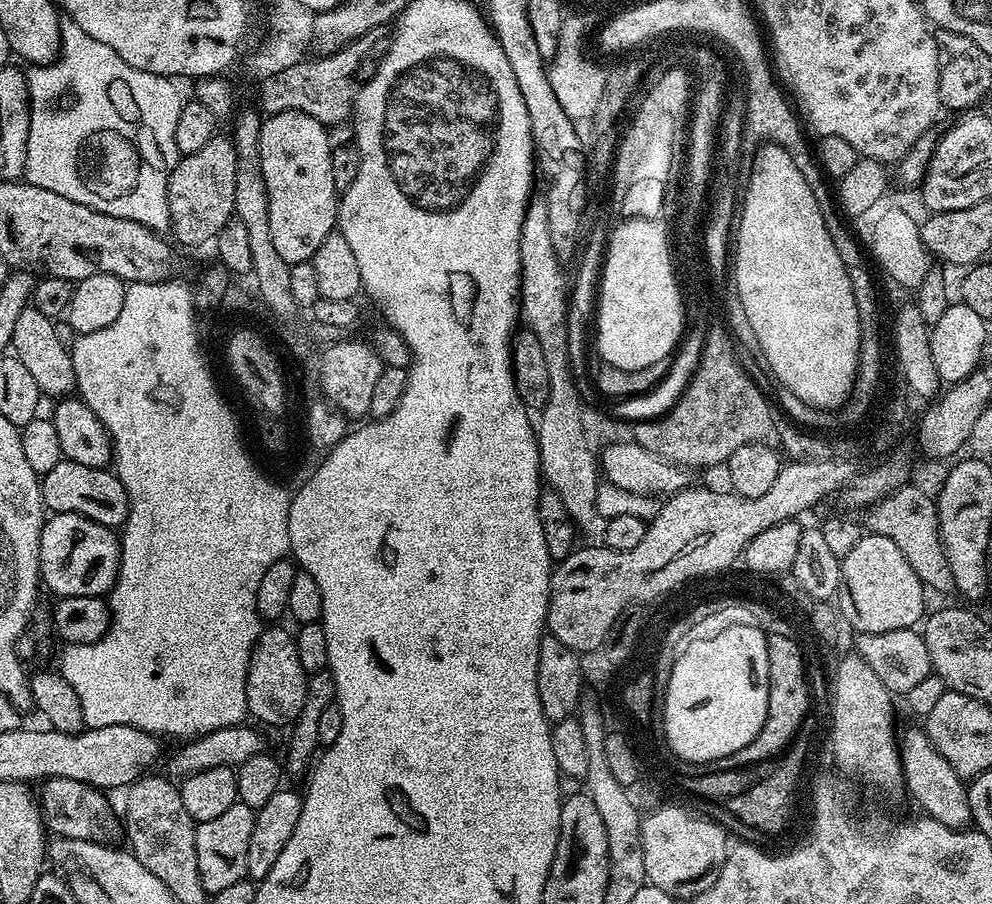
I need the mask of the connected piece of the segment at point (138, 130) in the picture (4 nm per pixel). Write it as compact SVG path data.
M65 19L60 26L60 54L59 58L52 61L51 64L45 64L43 66L36 66L27 73L26 79L28 82L28 100L36 100L36 120L30 120L30 126L28 127L28 141L26 142L26 162L24 163L24 175L23 179L29 184L34 186L42 186L42 190L54 190L54 194L62 194L62 198L70 198L74 202L78 202L82 206L90 206L94 210L98 210L102 214L107 216L117 216L118 218L124 218L126 220L133 220L139 224L145 224L147 228L155 230L163 230L169 227L172 215L168 209L168 179L172 173L172 167L176 165L176 161L180 159L182 153L178 150L178 146L174 140L174 132L178 130L178 114L182 107L182 99L176 93L176 88L171 79L167 76L152 76L148 72L138 70L134 66L130 66L126 62L122 62L122 58L118 58L118 54L114 54L114 50L110 46L106 46L106 42L98 42L98 38L90 38L90 34L86 34L86 30L82 30L82 26L78 26L74 21Z

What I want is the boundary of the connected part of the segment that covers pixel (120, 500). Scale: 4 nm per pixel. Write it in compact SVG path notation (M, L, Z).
M62 459L40 481L40 493L49 513L82 514L102 526L116 530L128 521L128 495L120 477L108 468L81 466L79 462Z

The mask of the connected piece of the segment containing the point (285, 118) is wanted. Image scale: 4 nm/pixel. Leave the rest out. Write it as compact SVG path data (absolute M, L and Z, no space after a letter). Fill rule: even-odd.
M273 112L260 126L260 169L262 170L262 178L266 178L266 190L268 191L270 235L274 238L274 246L278 249L278 254L282 254L282 258L290 266L311 261L318 246L322 246L322 242L338 224L338 185L334 167L334 147L332 148L331 142L328 141L328 132L329 129L322 122L310 118L310 114L302 114L301 112Z

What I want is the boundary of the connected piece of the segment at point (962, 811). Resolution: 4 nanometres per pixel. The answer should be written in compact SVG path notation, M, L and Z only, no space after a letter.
M920 726L908 728L905 732L903 729L898 743L900 765L904 771L902 784L903 787L908 787L909 794L924 811L921 813L929 820L942 822L942 826L967 829L973 823L973 819L965 781L954 770L954 766L950 766L950 762L946 762L946 758L942 758L942 754L934 750L928 733Z

